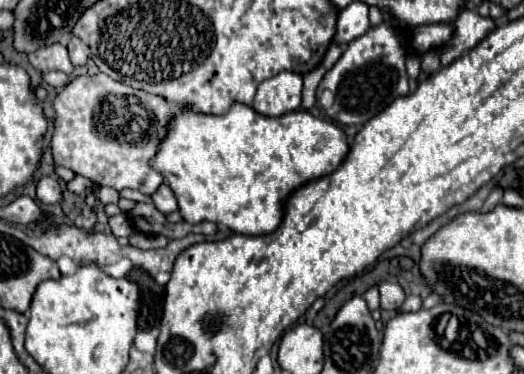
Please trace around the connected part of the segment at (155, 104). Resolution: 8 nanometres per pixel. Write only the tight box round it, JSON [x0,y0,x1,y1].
[51,73,173,195]

